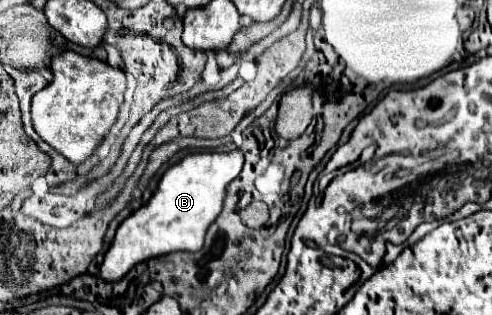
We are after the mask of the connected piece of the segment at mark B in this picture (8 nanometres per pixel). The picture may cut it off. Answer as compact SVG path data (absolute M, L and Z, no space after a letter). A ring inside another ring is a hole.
M240 149L228 153L194 153L166 169L156 193L146 205L120 223L114 243L104 255L100 277L108 283L120 281L134 265L174 251L200 251L204 235L220 215L226 187L242 171L244 155Z

